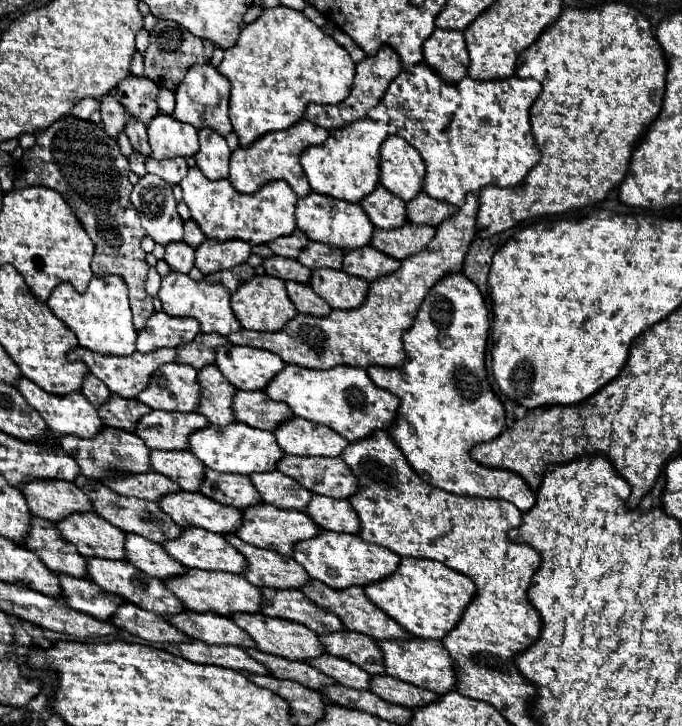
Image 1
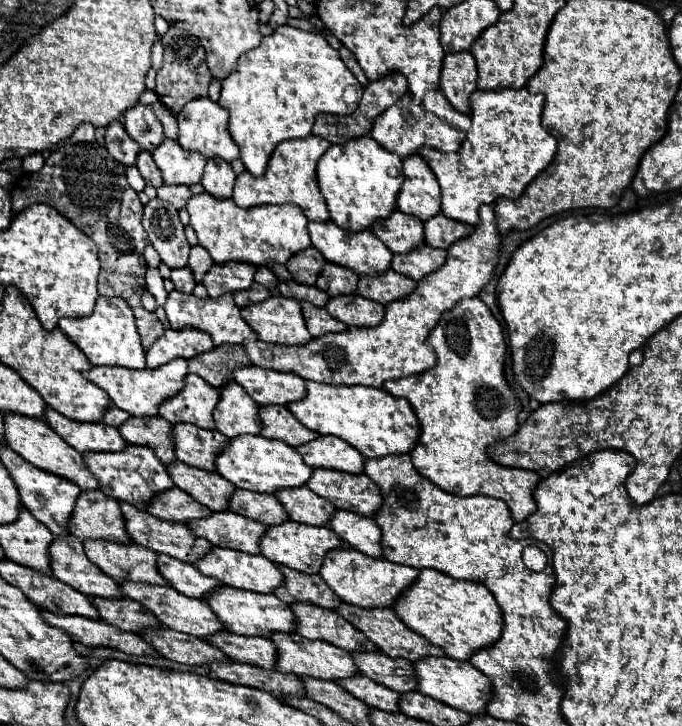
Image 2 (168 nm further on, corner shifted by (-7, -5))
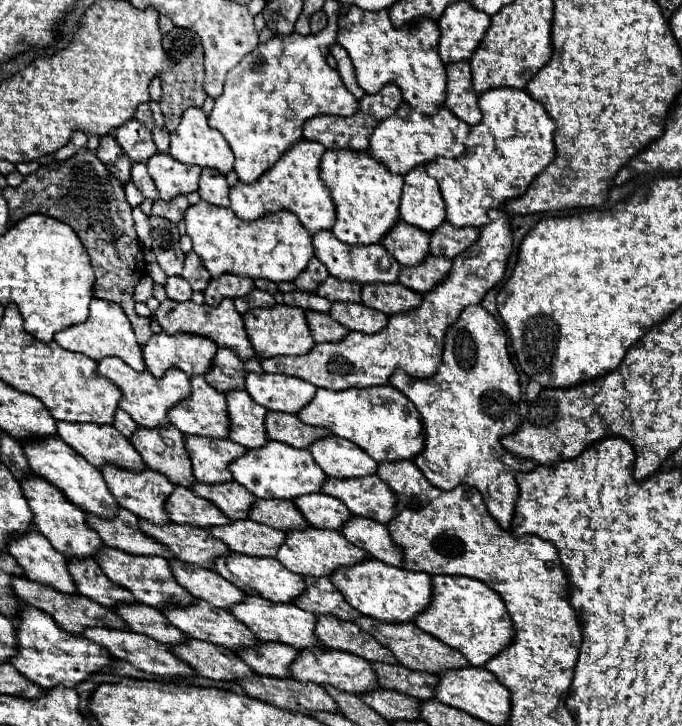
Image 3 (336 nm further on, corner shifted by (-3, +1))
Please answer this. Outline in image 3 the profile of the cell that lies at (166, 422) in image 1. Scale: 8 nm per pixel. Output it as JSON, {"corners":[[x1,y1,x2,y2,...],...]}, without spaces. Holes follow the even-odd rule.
{"corners":[[185,435,185,449,193,463,193,475,201,483,231,481,231,473,227,473,227,461,233,461,247,451,243,445,229,439,197,435]]}

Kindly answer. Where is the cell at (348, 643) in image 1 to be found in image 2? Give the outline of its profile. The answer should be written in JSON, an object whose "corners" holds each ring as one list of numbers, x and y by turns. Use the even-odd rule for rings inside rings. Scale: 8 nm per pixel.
{"corners":[[351,653,359,671,387,689,409,693,417,689,417,675,413,663,407,659,391,659,385,653]]}

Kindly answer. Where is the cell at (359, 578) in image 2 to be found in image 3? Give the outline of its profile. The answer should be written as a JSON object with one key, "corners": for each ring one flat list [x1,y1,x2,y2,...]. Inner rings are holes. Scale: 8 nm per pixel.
{"corners":[[367,557,353,567,339,567,329,577,333,585,343,593,349,605,353,605,363,615,371,615,379,621,399,623,413,621,431,601,431,577,423,571,407,571,403,567,391,567,379,559]]}

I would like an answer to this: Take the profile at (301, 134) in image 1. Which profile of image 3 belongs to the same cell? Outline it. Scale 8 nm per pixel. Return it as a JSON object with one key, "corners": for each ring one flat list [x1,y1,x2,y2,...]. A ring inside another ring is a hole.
{"corners":[[299,139,255,183,237,181,237,185,231,187,231,195,229,195,231,209,235,211,235,215,239,219,253,221,253,219,259,219,259,215,265,215,269,211,291,209,311,235,321,229,331,229,331,225,335,223,335,213,333,213,335,207,331,203,327,187,319,179,319,161,323,151,325,147,319,141]]}

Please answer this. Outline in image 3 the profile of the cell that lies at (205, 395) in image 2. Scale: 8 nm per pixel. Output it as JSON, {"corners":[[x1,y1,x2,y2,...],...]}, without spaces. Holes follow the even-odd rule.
{"corners":[[203,375,191,377,191,397,181,399,167,411,169,423,185,435,227,437,227,409,223,393,211,389]]}

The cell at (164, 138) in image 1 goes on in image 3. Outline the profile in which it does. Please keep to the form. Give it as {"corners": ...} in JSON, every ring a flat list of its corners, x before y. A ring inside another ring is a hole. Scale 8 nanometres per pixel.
{"corners":[[155,153,153,157,149,157,147,169,159,189,159,197,165,201,177,195,197,191,199,187,201,167,181,163,173,159,169,153]]}

